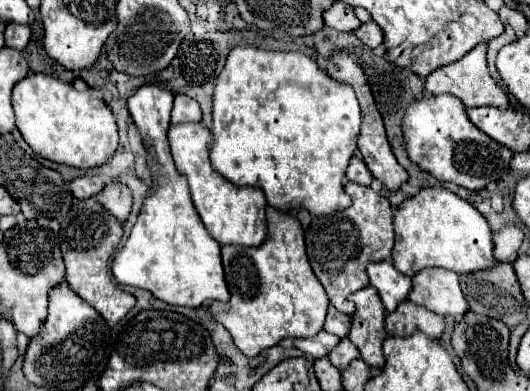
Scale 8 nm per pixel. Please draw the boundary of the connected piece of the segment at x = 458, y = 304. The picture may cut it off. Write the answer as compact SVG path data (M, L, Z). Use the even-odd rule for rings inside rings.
M423 269L413 275L409 301L423 305L439 315L463 317L469 305L459 287L459 277L449 269Z

